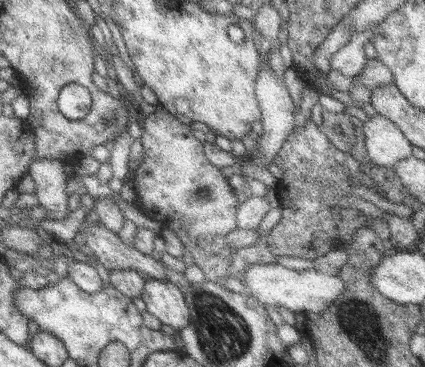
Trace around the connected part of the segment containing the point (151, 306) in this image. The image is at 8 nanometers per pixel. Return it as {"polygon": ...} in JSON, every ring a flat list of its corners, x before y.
{"polygon":[[146,279,139,296,145,304,145,311,175,330,188,324,189,312,182,288,169,281]]}

